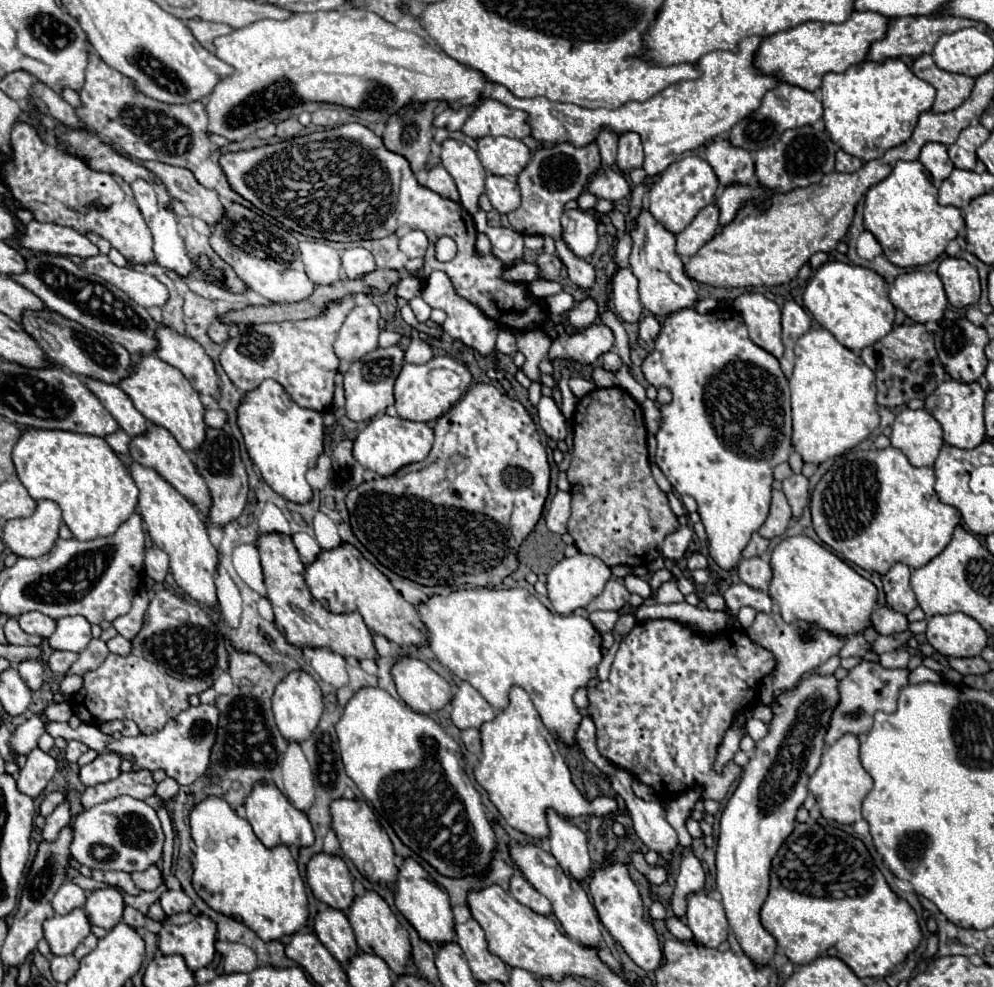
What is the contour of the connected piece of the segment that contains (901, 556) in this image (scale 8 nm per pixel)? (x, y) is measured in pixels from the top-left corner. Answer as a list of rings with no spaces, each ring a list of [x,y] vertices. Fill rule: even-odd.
[[[894,446],[884,450],[850,450],[836,458],[832,468],[822,476],[812,492],[810,510],[814,530],[836,554],[868,572],[886,574],[898,562],[910,568],[920,568],[946,548],[954,528],[960,524],[958,510],[938,500],[934,480],[936,476],[932,468],[912,466],[904,452]]]

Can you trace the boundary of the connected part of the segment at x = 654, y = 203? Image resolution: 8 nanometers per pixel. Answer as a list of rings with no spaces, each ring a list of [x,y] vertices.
[[[686,156],[680,162],[670,164],[662,172],[662,176],[652,184],[650,196],[648,196],[648,200],[650,200],[648,210],[670,232],[680,234],[696,218],[696,214],[704,206],[708,206],[708,204],[714,202],[716,188],[718,188],[718,178],[716,178],[712,166],[706,160],[702,160],[700,156]]]

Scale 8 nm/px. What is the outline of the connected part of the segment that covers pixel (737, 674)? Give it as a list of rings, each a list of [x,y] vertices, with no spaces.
[[[646,620],[636,624],[634,630],[620,642],[610,678],[596,688],[588,688],[588,706],[582,708],[580,714],[594,720],[600,754],[618,768],[630,770],[630,774],[650,786],[658,798],[674,800],[680,792],[700,784],[704,788],[702,800],[712,798],[720,802],[728,794],[728,788],[736,780],[740,768],[734,762],[728,762],[724,772],[716,774],[712,764],[718,746],[724,732],[732,726],[734,714],[756,704],[756,684],[772,670],[774,656],[768,650],[762,650],[762,646],[754,646],[754,642],[750,642],[750,638],[746,638],[740,630],[706,640],[680,622]]]

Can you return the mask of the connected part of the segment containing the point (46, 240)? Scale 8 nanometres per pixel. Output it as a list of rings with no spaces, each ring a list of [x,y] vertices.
[[[32,220],[18,238],[22,248],[46,254],[62,254],[62,256],[80,256],[88,258],[100,254],[98,248],[74,228],[58,226],[58,224],[40,224]]]

